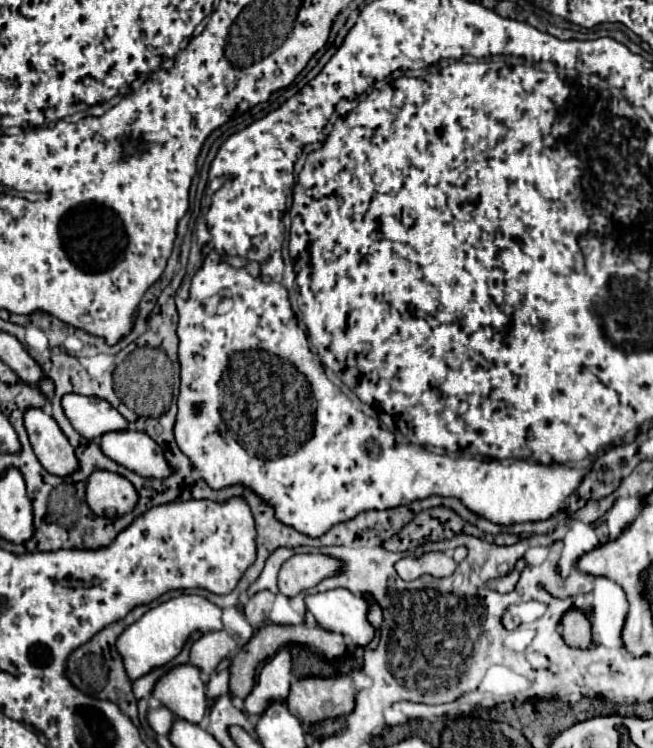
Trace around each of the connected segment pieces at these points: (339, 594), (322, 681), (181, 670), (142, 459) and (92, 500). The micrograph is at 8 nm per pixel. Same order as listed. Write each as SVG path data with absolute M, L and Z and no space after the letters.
M345 588L311 594L305 598L307 610L319 626L343 634L353 646L367 646L375 638L375 628L367 620L369 600Z
M337 676L337 678L303 678L291 684L291 692L287 698L287 708L291 714L295 714L305 726L319 724L327 718L343 718L351 714L355 708L355 686L349 676Z
M185 664L173 668L169 674L165 674L155 690L153 696L163 702L177 718L201 724L207 712L207 700L205 700L205 682L201 680L199 668Z
M109 432L101 438L101 450L119 466L125 466L143 478L171 476L171 466L167 466L163 448L145 432Z
M95 470L87 480L87 504L97 516L121 518L135 508L137 498L135 486L119 474Z

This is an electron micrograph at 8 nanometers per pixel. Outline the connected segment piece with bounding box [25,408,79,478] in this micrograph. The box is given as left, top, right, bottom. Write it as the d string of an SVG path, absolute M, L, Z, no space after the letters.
M31 408L25 414L25 428L39 462L49 474L65 478L79 470L75 448L51 416L39 408Z

